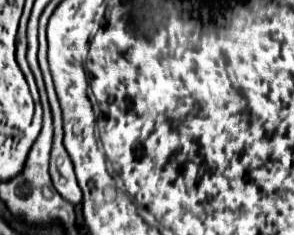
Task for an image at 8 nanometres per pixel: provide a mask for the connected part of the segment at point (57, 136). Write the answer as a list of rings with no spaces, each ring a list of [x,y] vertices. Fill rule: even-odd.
[[[46,17],[40,19],[40,51],[38,51],[38,59],[40,59],[40,67],[42,67],[42,75],[46,81],[46,91],[50,97],[50,107],[52,107],[52,115],[54,115],[54,145],[52,145],[52,157],[50,157],[50,175],[54,181],[56,191],[68,199],[70,203],[80,203],[82,201],[82,191],[76,183],[76,175],[72,169],[72,161],[62,145],[62,111],[58,105],[58,97],[54,91],[54,83],[50,77],[50,69],[46,63]]]

